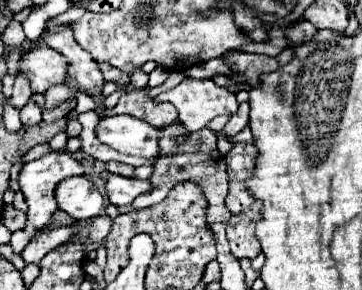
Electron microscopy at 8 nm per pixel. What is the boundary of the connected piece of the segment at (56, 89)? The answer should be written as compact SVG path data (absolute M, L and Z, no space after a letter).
M54 85L52 88L45 92L45 106L43 109L51 109L57 107L70 96L74 95L74 92L67 85Z

